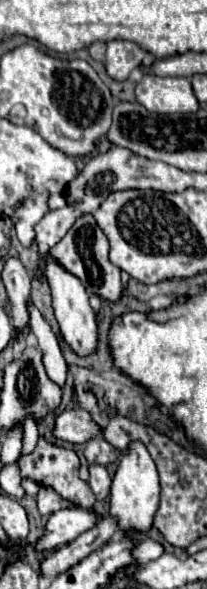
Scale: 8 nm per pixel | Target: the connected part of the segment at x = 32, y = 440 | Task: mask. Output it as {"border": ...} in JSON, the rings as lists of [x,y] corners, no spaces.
{"border":[[[26,419],[26,427],[24,427],[24,451],[22,453],[30,453],[34,449],[38,441],[38,427],[34,425],[34,419]]]}

